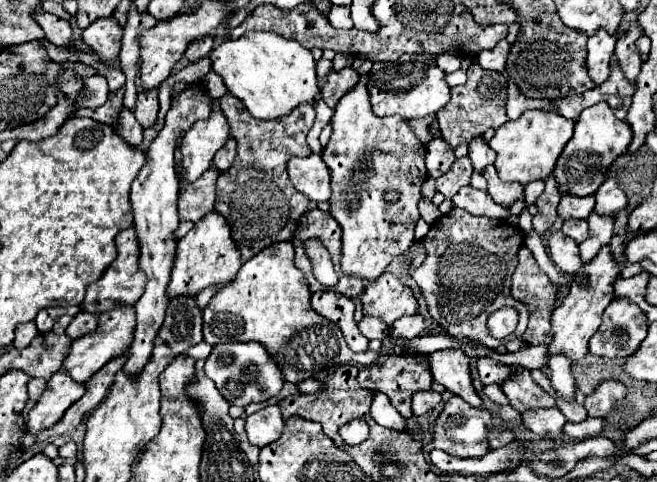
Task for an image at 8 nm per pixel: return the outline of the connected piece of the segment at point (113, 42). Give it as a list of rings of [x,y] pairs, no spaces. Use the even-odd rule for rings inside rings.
[[[113,16],[99,18],[89,28],[83,30],[83,42],[103,62],[111,62],[111,60],[115,60],[119,56],[121,36],[123,36],[123,28],[119,26],[119,22]]]

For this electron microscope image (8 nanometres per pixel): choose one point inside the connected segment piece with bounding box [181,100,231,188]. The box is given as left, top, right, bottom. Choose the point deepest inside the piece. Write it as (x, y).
(199, 145)

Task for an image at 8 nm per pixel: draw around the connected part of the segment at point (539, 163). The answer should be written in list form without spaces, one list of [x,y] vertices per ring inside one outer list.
[[[527,110],[519,120],[505,122],[489,142],[489,146],[497,152],[495,168],[499,178],[505,182],[521,182],[521,186],[533,180],[549,178],[561,150],[573,136],[573,126],[573,120],[543,110]]]

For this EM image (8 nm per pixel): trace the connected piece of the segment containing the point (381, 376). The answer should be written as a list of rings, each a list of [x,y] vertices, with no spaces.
[[[389,354],[385,356],[385,360],[377,366],[369,366],[369,368],[361,368],[359,374],[357,374],[357,382],[363,386],[363,388],[369,388],[369,390],[379,390],[383,394],[389,396],[391,404],[397,408],[397,412],[403,416],[403,418],[411,418],[411,396],[415,392],[421,392],[421,390],[429,390],[431,384],[433,384],[433,378],[431,378],[431,370],[427,370],[427,362],[423,356],[409,356],[409,354]]]

